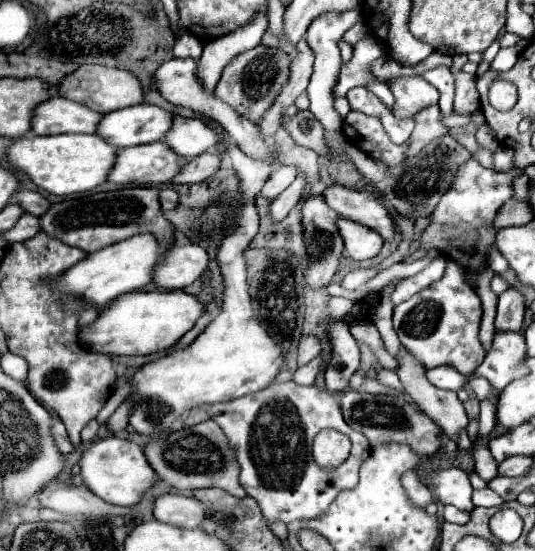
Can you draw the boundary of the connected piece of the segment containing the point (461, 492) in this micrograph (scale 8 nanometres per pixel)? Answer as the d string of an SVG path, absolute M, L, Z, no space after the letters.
M452 467L452 469L436 469L430 473L430 481L436 489L436 499L444 505L456 505L462 511L472 511L472 485L468 473Z

